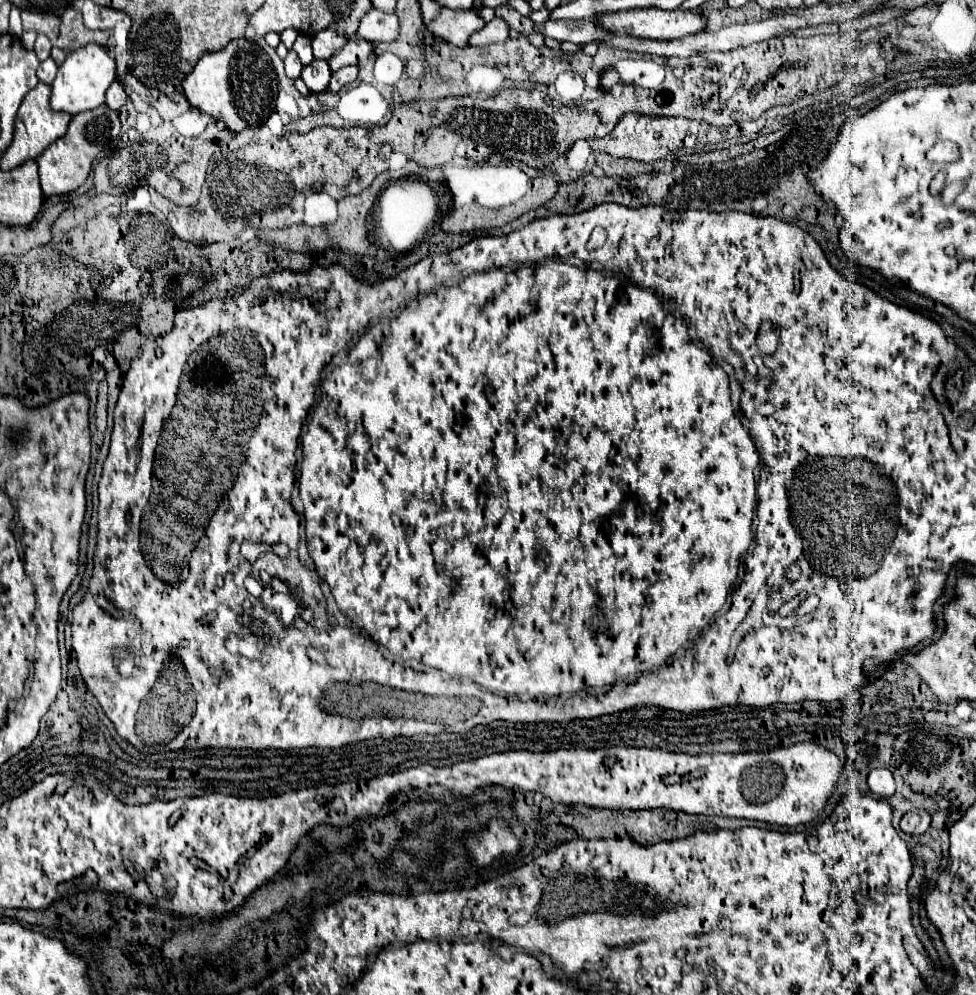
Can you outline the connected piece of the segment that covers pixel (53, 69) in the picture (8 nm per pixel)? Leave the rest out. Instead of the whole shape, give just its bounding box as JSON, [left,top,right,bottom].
[38,58,58,84]

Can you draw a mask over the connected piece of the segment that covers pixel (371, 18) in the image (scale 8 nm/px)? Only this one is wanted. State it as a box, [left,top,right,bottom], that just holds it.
[356,6,398,42]

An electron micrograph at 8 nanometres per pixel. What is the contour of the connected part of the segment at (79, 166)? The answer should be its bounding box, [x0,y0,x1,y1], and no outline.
[38,104,120,196]

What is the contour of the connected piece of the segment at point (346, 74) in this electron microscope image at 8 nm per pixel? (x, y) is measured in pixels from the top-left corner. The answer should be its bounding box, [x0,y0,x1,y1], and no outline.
[328,66,358,94]

